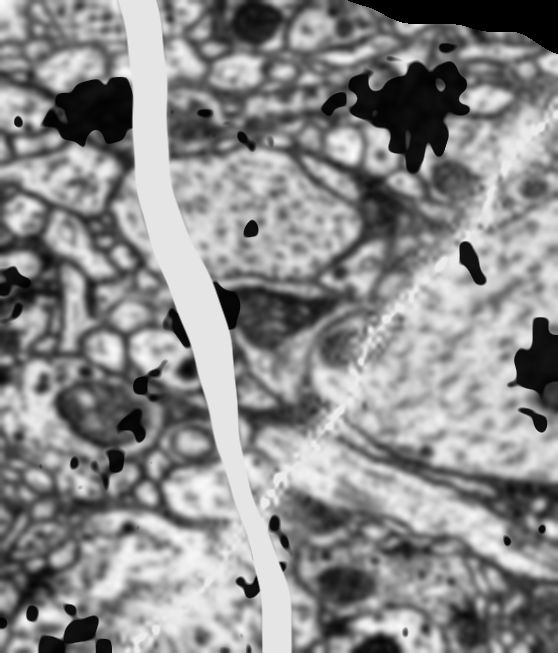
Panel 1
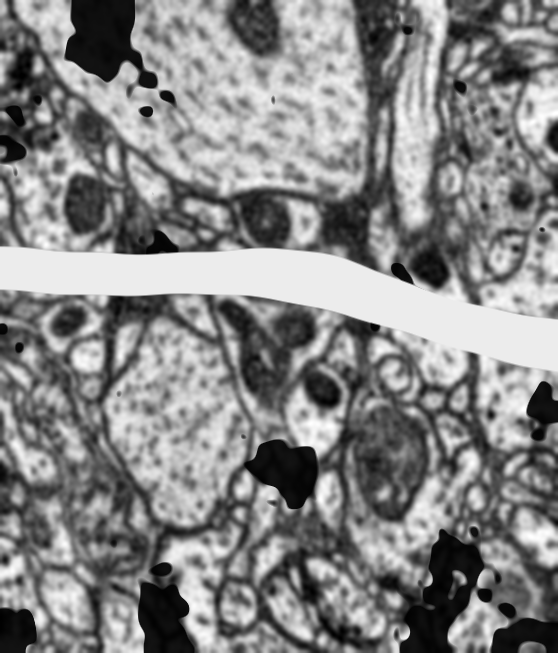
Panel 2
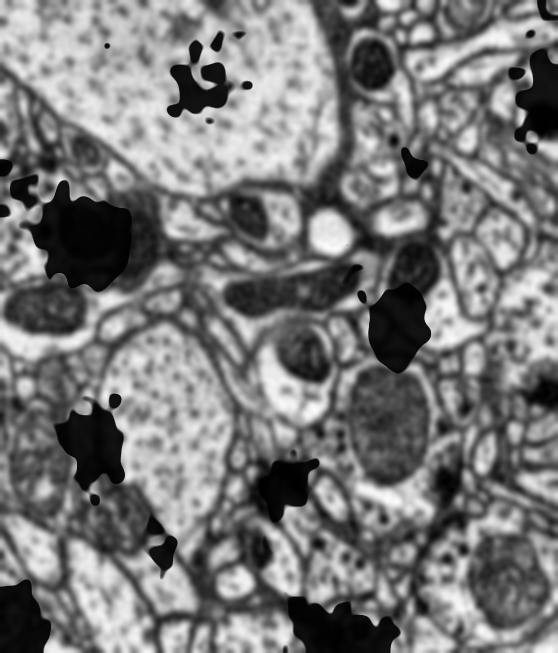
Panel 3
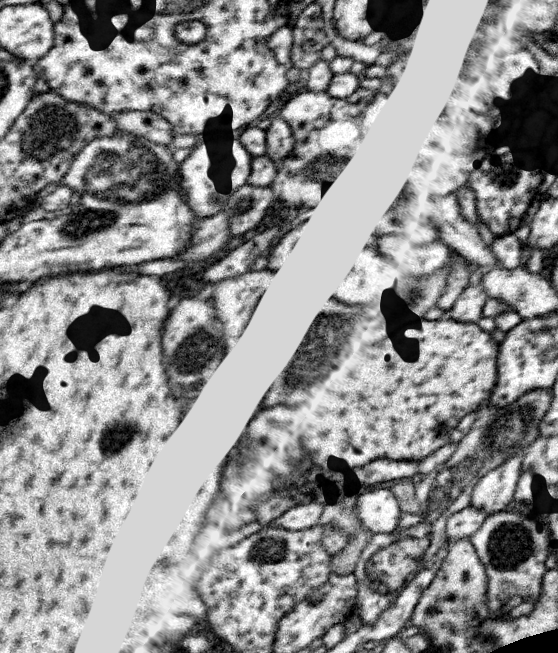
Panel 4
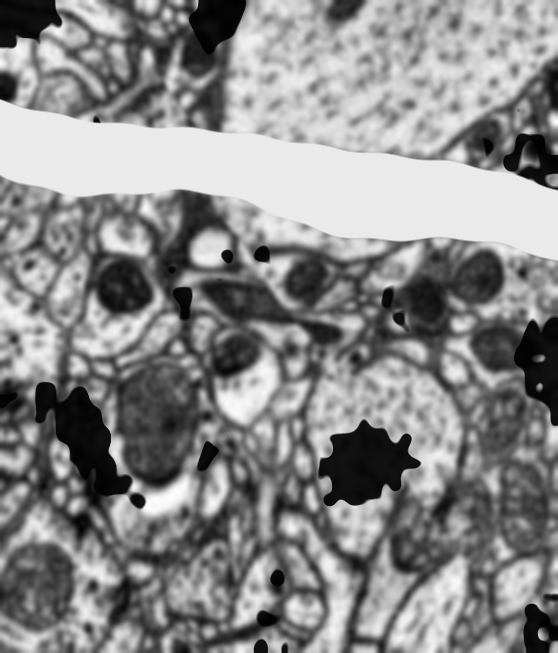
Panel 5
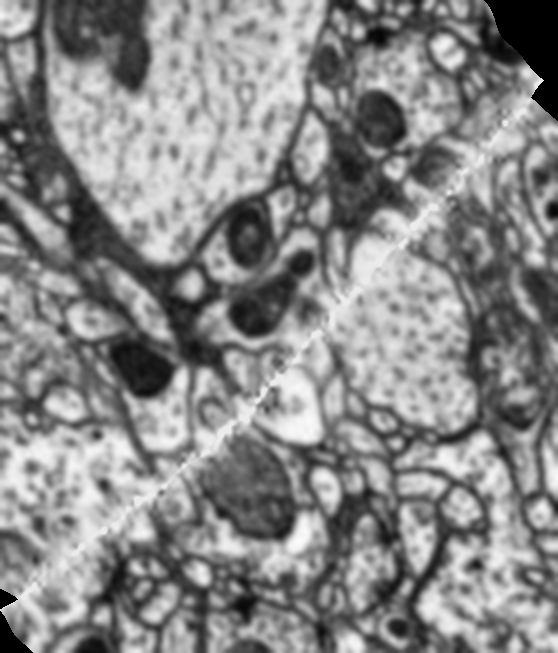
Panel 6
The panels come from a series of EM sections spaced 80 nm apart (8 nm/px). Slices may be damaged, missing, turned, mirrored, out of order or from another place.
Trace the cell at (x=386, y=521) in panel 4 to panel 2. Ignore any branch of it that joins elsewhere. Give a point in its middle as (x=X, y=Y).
(x=90, y=357)

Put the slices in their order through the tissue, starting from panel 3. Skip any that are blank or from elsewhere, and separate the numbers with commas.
3, 5, 6, 2, 1, 4

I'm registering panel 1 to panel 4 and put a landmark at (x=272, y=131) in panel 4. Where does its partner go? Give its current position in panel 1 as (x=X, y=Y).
(x=121, y=486)

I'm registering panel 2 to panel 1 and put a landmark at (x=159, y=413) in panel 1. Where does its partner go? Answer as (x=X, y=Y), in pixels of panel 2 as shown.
(x=376, y=410)

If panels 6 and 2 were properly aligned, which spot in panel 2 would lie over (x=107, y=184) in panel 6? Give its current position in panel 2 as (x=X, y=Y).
(x=338, y=87)

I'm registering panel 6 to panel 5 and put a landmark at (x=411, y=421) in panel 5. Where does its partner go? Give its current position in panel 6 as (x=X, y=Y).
(x=406, y=301)

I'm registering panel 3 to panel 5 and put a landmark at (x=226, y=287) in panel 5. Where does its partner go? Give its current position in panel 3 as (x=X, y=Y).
(x=318, y=280)

